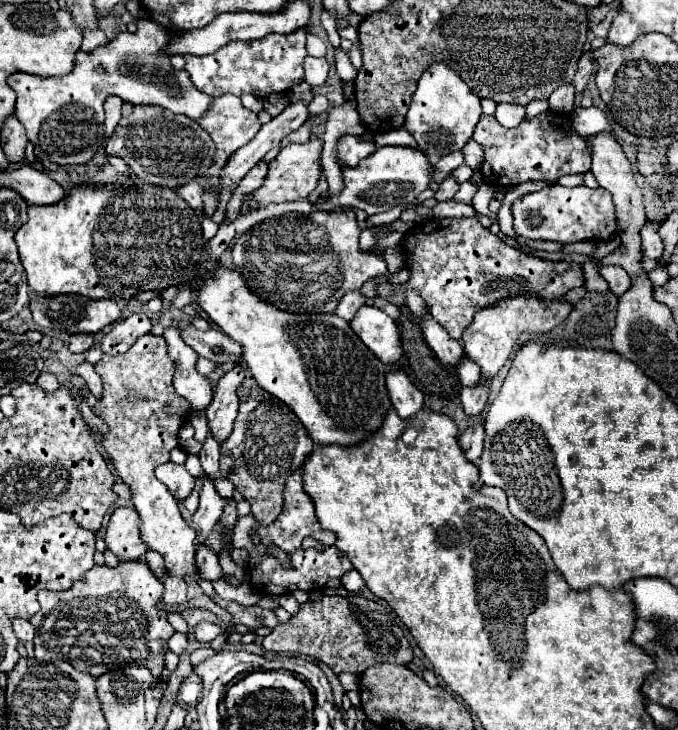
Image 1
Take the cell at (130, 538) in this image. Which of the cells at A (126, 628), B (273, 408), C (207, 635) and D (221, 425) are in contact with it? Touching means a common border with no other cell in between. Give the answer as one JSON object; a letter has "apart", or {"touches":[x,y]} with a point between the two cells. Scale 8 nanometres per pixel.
{"A":{"touches":[130,560]},"B":"apart","C":"apart","D":"apart"}

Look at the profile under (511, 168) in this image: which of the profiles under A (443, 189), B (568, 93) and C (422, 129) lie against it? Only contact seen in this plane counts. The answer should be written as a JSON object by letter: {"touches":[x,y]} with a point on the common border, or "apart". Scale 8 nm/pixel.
{"A":"apart","B":{"touches":[559,112]},"C":{"touches":[475,125]}}

